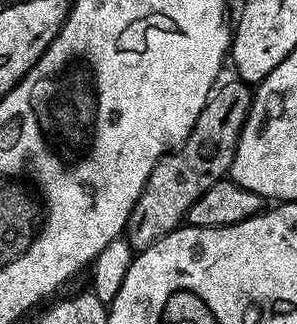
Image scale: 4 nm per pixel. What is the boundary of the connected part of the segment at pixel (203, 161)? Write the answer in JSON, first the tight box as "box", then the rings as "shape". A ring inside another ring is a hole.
{"box":[125,82,253,251],"shape":[[[225,82],[207,99],[205,108],[201,108],[197,124],[193,124],[189,136],[178,147],[179,155],[168,152],[160,158],[137,204],[133,204],[125,238],[135,245],[136,251],[143,250],[161,240],[169,232],[178,230],[186,219],[193,200],[197,200],[201,192],[213,188],[213,184],[224,181],[230,175],[233,156],[237,152],[237,140],[251,111],[253,90],[246,82]]]}

